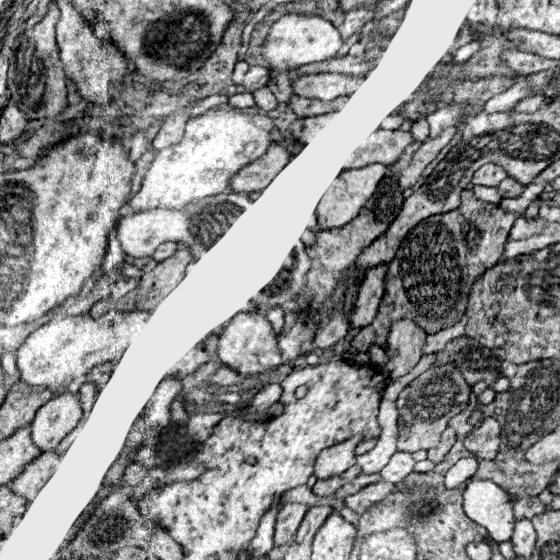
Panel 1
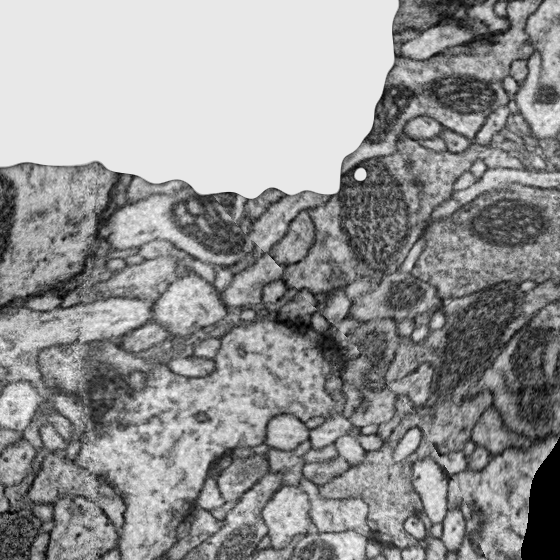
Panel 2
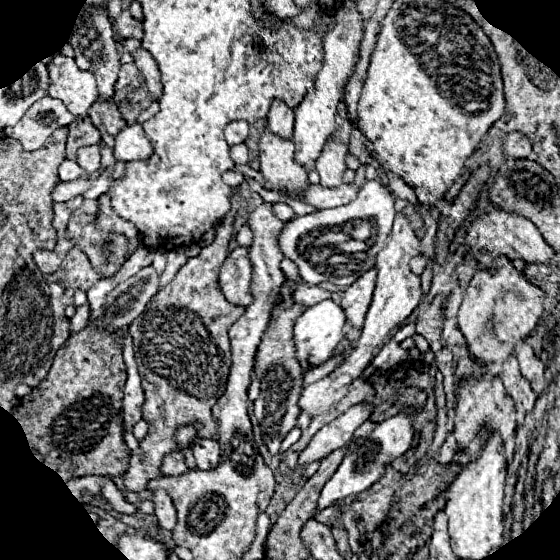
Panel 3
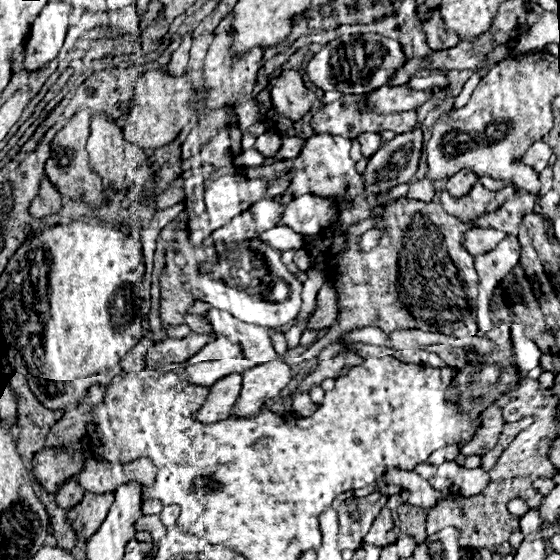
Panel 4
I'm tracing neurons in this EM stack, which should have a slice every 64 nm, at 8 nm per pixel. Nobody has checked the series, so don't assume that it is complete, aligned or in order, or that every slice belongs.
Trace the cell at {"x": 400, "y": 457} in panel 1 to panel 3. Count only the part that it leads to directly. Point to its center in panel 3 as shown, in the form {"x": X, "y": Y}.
{"x": 69, "y": 170}

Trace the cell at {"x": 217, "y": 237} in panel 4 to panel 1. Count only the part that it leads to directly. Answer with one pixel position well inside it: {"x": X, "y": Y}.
{"x": 253, "y": 179}

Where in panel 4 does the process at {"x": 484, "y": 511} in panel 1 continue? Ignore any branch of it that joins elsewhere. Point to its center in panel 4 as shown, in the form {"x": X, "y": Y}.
{"x": 531, "y": 521}

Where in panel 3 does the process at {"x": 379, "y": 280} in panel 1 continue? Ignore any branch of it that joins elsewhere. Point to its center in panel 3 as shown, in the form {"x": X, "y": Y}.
{"x": 233, "y": 278}

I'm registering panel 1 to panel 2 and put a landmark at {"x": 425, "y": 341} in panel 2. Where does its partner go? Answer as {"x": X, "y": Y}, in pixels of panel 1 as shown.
{"x": 485, "y": 400}

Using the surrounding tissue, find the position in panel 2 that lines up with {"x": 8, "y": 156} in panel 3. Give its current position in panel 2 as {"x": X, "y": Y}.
{"x": 381, "y": 517}

